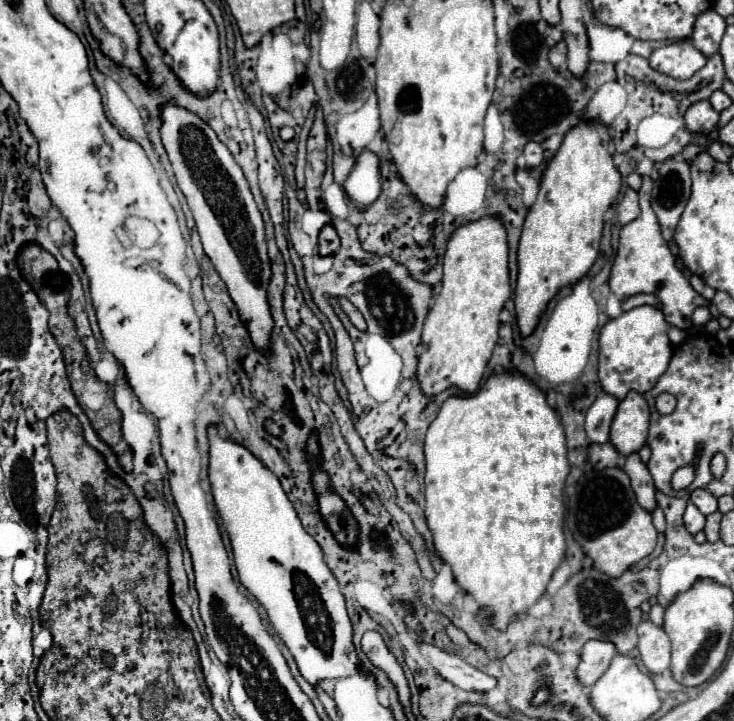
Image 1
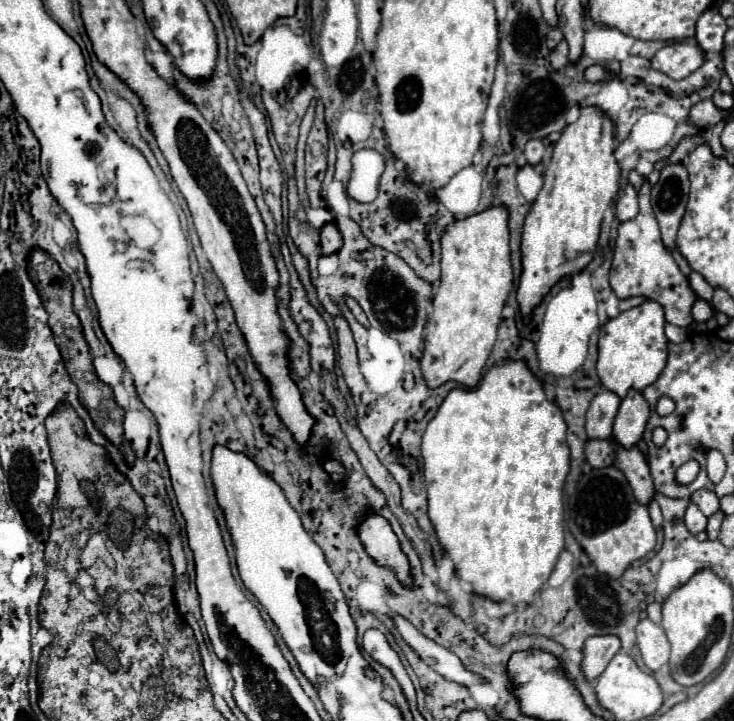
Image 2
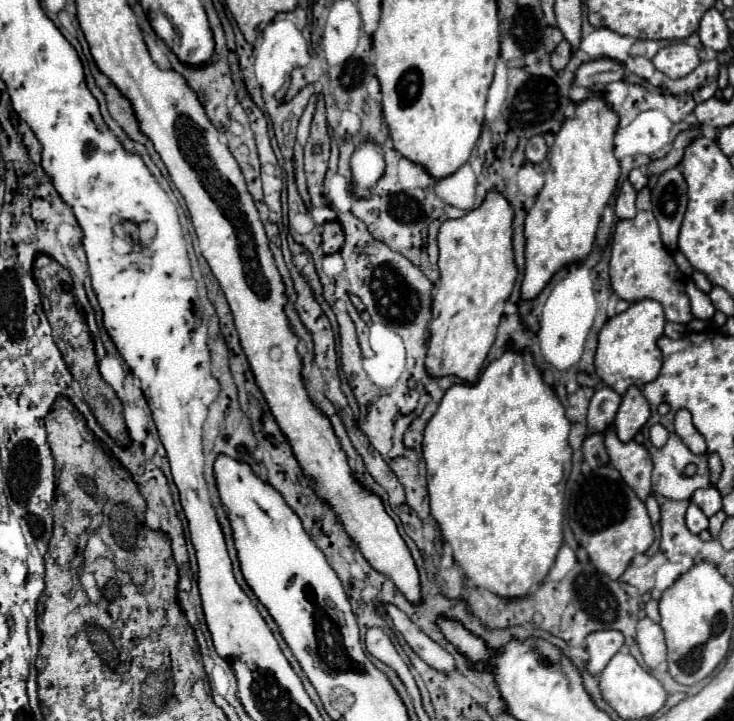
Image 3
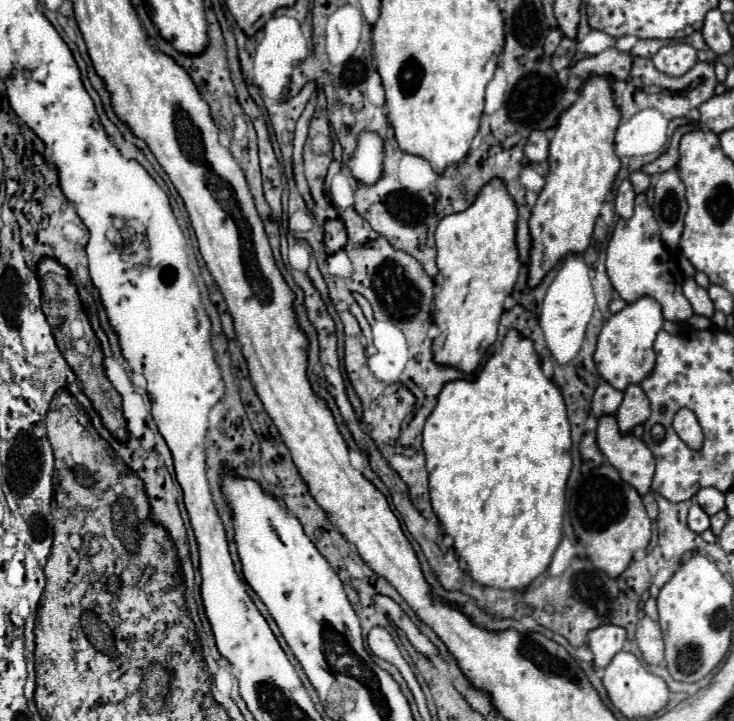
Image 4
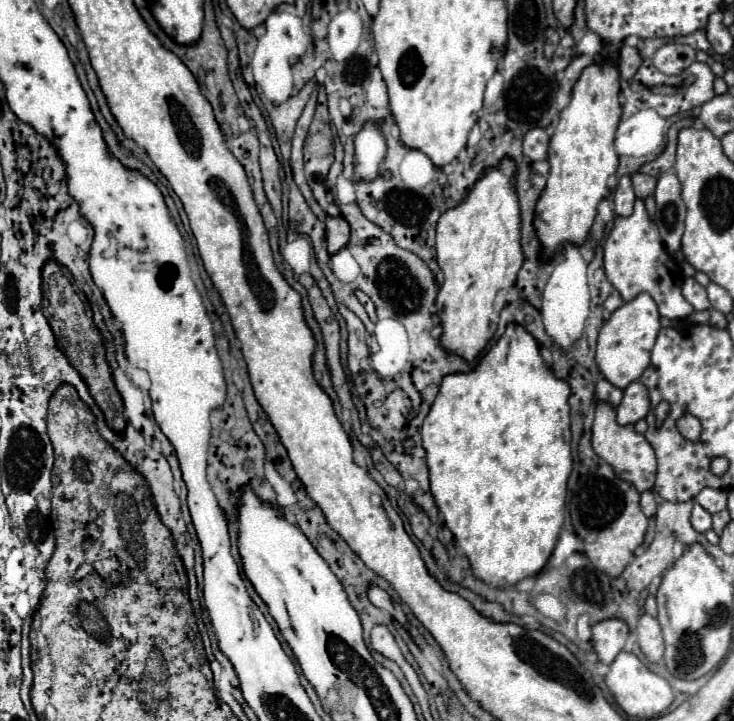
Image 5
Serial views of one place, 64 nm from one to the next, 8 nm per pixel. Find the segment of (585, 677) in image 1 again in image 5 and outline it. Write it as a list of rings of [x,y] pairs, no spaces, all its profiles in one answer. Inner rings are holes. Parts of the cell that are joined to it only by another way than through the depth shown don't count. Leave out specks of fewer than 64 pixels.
[[[608,618],[592,626],[592,644],[602,664],[612,664],[612,660],[622,652],[628,638],[628,624],[624,620]]]

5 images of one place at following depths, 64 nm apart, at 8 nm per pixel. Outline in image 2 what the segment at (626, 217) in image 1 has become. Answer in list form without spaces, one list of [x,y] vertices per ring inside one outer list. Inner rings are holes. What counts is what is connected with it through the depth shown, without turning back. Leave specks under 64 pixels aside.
[[[628,184],[622,192],[622,196],[618,198],[616,202],[616,218],[620,222],[626,222],[626,220],[632,220],[634,216],[638,214],[638,194],[636,190]]]

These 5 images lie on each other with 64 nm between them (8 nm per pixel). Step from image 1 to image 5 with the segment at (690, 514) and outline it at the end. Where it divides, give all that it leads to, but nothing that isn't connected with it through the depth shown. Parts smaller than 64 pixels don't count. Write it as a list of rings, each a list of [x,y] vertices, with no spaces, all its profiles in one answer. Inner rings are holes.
[[[694,502],[694,510],[692,510],[692,526],[698,530],[698,532],[706,532],[712,528],[712,516],[708,510],[704,510],[698,502]]]

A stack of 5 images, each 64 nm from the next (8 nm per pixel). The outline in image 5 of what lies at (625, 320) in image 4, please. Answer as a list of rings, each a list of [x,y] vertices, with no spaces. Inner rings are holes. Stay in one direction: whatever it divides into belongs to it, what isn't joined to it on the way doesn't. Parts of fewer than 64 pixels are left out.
[[[648,294],[636,296],[636,300],[624,302],[616,308],[604,322],[596,343],[596,364],[600,372],[618,388],[626,388],[630,382],[638,380],[640,374],[650,364],[650,350],[654,346],[656,334],[660,330],[660,314],[656,302]]]

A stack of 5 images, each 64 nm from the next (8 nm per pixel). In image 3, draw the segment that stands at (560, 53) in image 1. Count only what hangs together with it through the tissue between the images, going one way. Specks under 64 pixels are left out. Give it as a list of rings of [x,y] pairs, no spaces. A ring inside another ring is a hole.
[[[562,40],[562,42],[558,44],[558,48],[552,52],[552,68],[554,68],[554,70],[566,68],[566,64],[570,62],[570,56],[572,56],[572,48],[570,48],[568,40]]]

